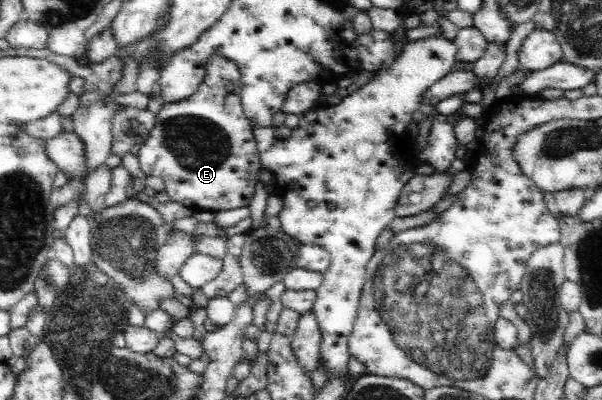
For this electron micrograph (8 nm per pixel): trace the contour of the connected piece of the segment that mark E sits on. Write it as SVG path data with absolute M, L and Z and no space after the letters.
M219 54L209 56L203 67L205 78L187 99L162 103L155 113L154 127L136 154L139 168L146 176L161 177L170 200L194 211L217 212L248 207L257 185L257 173L262 165L253 129L241 107L240 70L235 62Z

